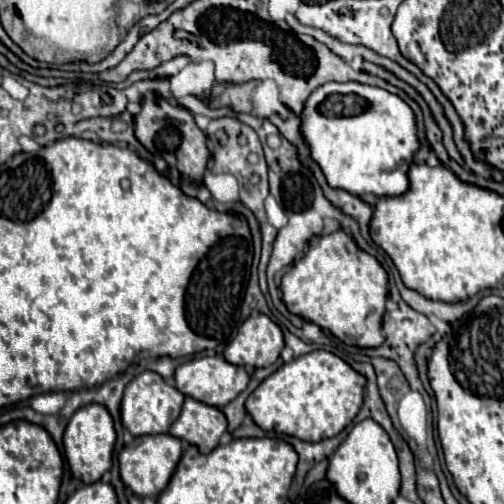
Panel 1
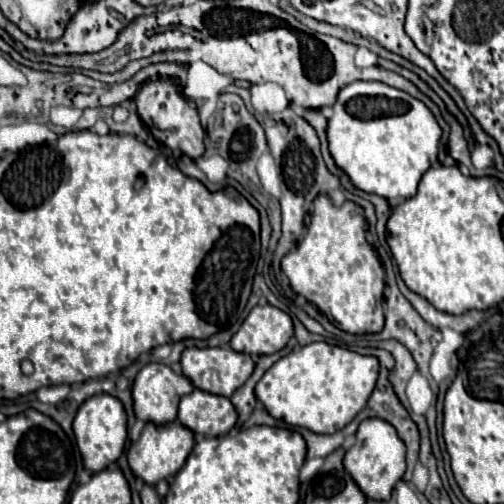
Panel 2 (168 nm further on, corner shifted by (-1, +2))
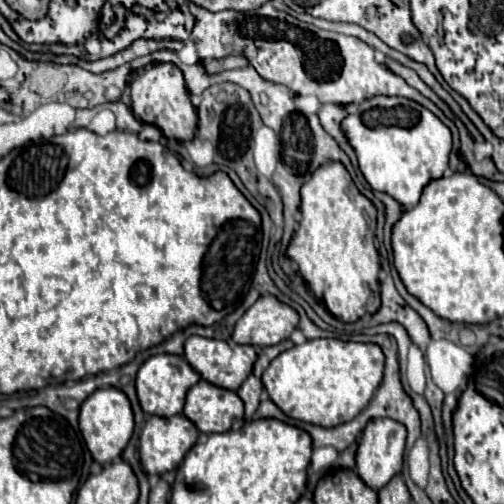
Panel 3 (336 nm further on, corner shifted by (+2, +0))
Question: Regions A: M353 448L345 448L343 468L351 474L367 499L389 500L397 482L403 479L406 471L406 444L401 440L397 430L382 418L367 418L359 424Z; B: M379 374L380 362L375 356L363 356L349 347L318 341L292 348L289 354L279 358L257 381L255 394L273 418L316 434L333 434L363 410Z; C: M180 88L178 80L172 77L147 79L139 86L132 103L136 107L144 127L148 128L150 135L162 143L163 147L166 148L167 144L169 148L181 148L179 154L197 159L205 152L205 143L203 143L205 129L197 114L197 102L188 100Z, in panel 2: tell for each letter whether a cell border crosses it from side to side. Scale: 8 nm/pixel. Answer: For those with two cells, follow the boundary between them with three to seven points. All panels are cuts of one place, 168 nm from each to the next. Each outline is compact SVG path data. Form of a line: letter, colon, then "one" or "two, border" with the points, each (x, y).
A: one
B: one
C: one

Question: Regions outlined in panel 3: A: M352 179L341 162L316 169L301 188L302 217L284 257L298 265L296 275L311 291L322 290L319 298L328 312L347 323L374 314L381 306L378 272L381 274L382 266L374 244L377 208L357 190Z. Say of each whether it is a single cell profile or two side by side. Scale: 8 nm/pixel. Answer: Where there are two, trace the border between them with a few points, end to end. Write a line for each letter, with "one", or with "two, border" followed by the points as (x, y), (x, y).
A: one

